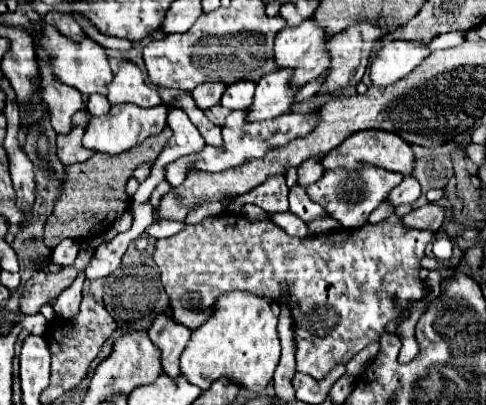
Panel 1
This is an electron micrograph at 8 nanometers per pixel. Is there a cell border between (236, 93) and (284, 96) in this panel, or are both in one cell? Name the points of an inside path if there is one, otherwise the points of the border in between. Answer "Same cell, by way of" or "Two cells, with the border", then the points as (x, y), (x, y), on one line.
Two cells, with the border (247, 110), (252, 106), (256, 84)

